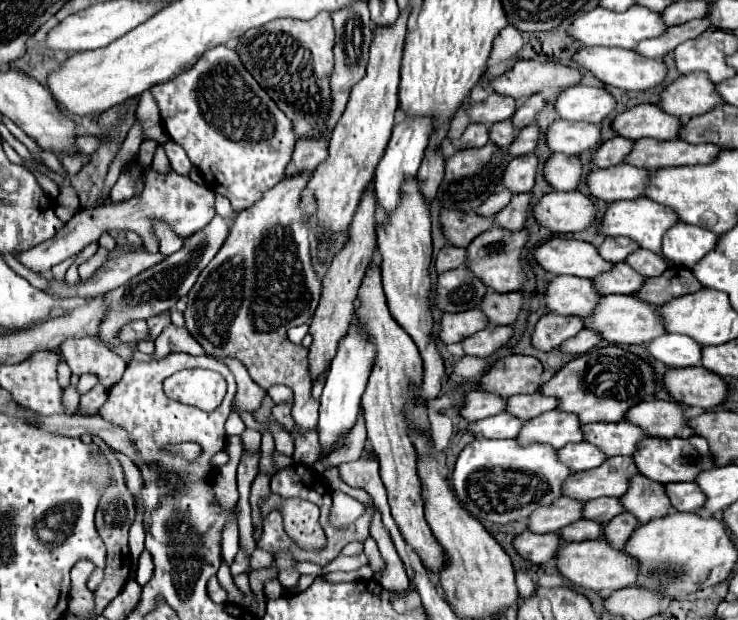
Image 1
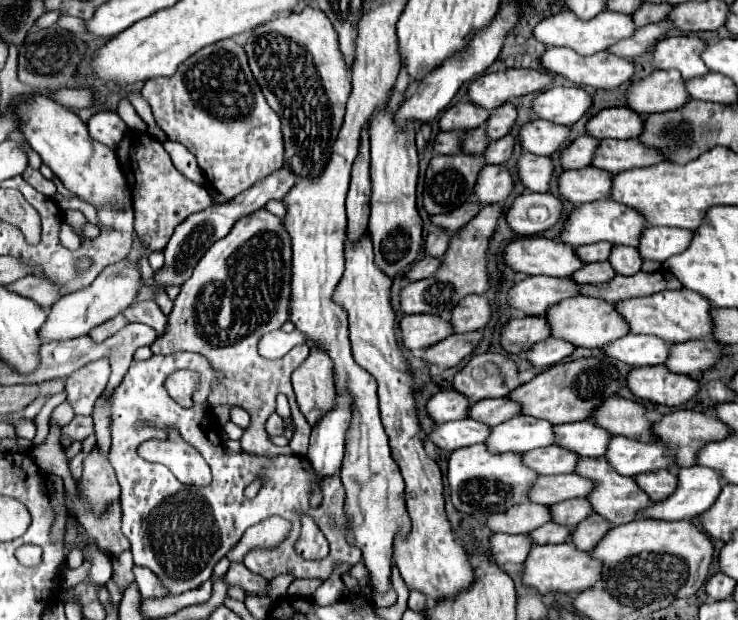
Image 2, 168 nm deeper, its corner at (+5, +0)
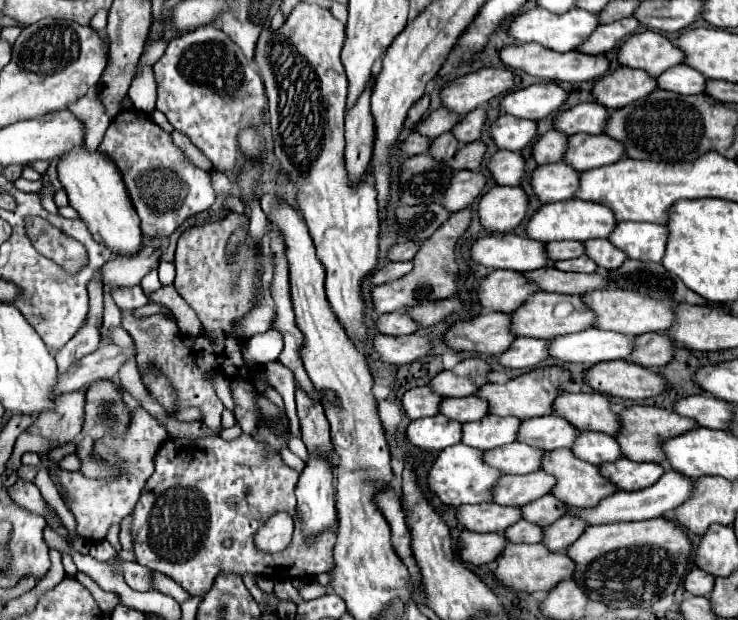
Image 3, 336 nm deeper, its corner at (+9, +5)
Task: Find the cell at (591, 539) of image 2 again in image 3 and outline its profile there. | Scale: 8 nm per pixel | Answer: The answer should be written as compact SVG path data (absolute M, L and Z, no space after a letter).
M558 518L558 522L544 528L542 544L552 552L564 552L586 528L586 522L578 522L578 518Z

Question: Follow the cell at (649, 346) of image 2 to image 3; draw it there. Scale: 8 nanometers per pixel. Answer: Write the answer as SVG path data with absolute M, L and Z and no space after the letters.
M594 328L548 340L548 356L560 362L592 366L608 360L628 360L628 354L632 354L632 338Z

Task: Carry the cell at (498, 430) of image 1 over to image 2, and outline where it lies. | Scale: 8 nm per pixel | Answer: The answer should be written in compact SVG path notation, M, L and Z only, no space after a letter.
M460 419L460 421L450 421L450 423L434 427L434 431L428 435L428 439L442 449L454 451L460 447L484 443L488 439L490 431L492 431L492 427L482 421Z

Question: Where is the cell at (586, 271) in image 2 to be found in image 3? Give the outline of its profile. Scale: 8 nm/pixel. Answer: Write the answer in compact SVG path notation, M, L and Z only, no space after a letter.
M578 256L572 260L560 260L554 264L554 268L564 270L564 272L596 272L596 262L586 258L586 256Z

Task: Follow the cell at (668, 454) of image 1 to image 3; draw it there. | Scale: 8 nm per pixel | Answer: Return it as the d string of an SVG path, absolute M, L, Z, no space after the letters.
M598 432L578 434L570 450L576 458L596 464L596 466L622 458L622 452L620 452L614 436L606 436L606 434L598 434Z

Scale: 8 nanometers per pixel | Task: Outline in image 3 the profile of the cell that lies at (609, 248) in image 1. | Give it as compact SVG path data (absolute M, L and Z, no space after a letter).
M564 240L564 242L548 242L546 244L546 256L552 262L568 260L568 258L578 258L582 254L584 254L584 244L582 242Z

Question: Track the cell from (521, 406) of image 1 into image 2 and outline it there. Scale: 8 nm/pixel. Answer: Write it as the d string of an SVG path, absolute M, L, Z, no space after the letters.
M482 399L470 409L470 417L482 419L482 423L500 425L522 413L522 405L512 399Z

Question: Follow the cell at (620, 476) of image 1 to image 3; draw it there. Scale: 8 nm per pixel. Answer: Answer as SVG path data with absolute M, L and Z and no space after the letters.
M536 470L522 476L500 476L494 484L492 502L500 506L524 506L526 502L538 500L550 492L554 478L548 478L544 470Z

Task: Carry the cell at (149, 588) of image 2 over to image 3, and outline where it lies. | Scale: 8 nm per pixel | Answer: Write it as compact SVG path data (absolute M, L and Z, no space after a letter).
M160 572L154 574L154 588L160 590L160 592L164 592L164 594L170 594L170 596L172 596L176 602L180 602L180 604L190 598L190 594L188 594L186 590L182 590L172 578L168 578L168 576L160 574Z

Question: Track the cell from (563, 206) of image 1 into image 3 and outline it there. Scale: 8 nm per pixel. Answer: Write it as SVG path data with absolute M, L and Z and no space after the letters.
M492 186L478 202L478 220L484 230L510 232L524 218L528 196L520 186Z

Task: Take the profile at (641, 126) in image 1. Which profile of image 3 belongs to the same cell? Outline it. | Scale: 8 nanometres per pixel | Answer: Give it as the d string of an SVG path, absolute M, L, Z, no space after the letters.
M586 102L586 104L576 104L574 108L560 110L554 116L554 128L562 130L564 134L576 134L576 132L586 132L586 134L600 134L602 126L606 124L608 110L596 102Z

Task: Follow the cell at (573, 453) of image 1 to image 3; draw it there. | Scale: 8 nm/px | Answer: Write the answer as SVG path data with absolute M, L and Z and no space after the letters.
M512 442L494 450L486 450L482 460L502 474L528 474L538 470L542 454L544 450L526 446L524 442Z

